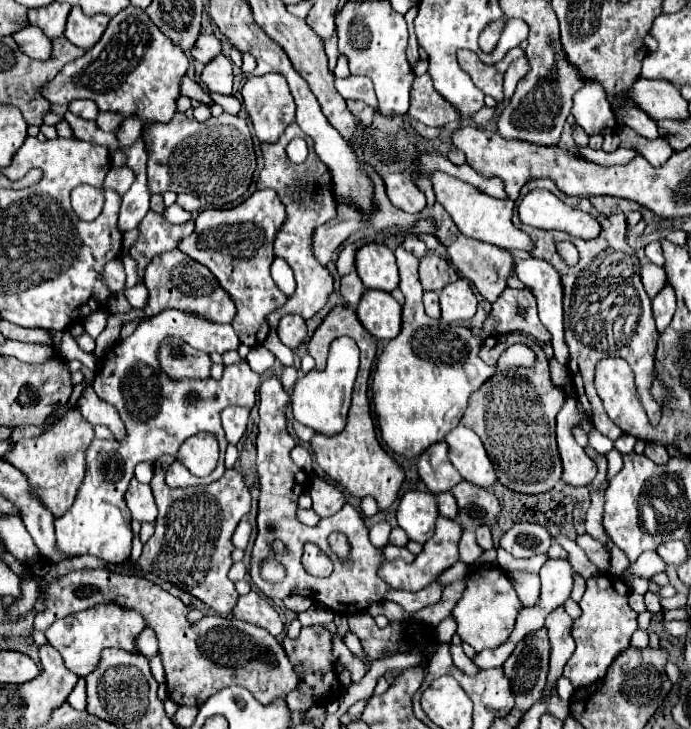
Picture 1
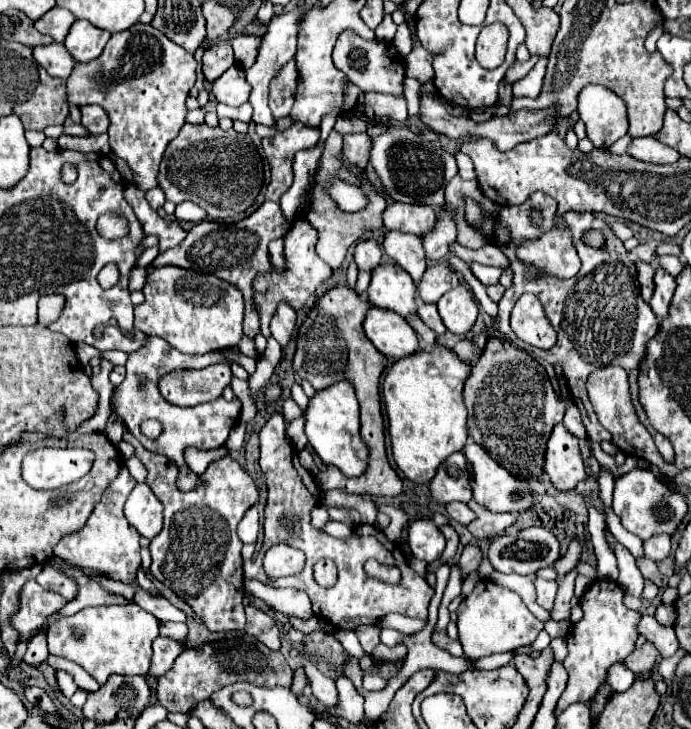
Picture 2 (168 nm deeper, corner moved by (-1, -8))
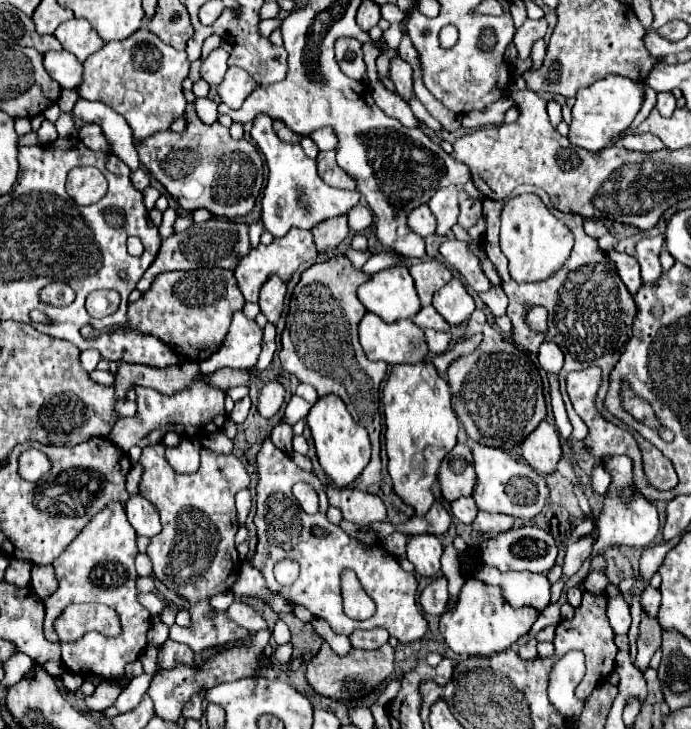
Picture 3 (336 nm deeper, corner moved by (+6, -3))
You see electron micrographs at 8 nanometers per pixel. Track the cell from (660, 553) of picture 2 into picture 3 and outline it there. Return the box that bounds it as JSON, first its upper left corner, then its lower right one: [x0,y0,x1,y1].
[593,456,659,554]

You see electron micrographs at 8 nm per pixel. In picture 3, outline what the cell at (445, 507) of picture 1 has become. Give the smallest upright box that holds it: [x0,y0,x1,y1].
[451,498,479,524]

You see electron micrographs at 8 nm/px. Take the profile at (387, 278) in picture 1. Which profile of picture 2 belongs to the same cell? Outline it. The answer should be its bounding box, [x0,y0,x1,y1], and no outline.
[366,263,416,317]

